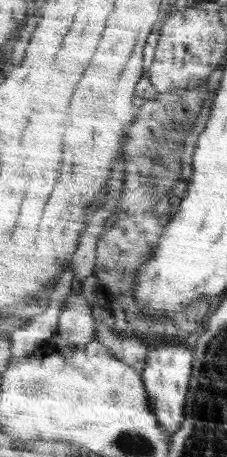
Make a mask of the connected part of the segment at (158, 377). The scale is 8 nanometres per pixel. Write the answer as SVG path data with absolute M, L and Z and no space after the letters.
M159 345L149 354L149 362L145 371L145 384L152 397L152 407L155 408L157 416L161 419L161 424L165 427L165 432L175 436L184 426L185 419L188 418L188 400L190 397L194 367L196 362L196 349L191 345L191 349L185 345Z

